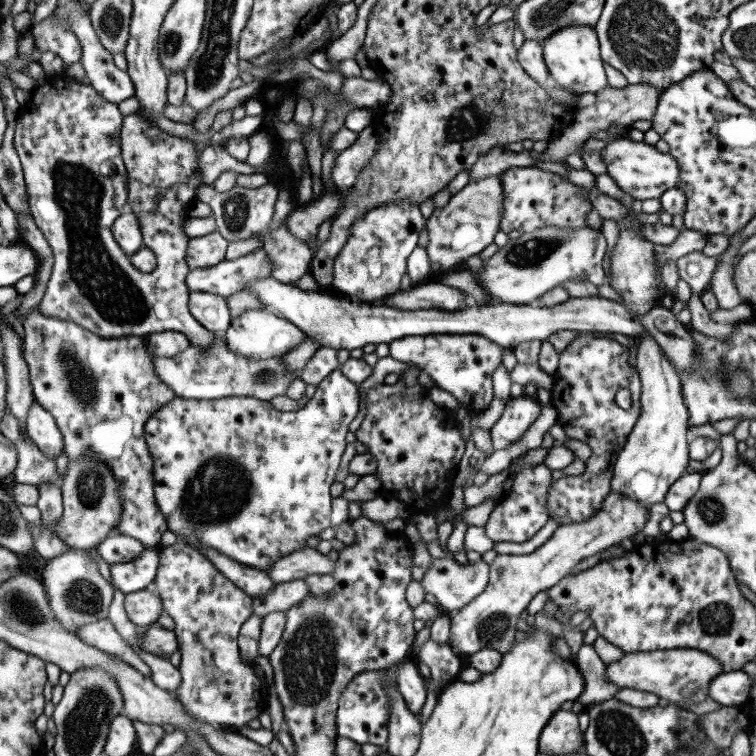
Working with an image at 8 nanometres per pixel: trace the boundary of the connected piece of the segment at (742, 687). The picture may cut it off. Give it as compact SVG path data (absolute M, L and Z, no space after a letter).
M741 670L721 672L709 681L707 696L721 706L730 707L748 702L751 676Z

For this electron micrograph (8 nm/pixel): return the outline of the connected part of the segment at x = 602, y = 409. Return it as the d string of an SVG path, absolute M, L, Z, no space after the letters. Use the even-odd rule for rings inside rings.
M590 333L578 334L568 347L558 353L558 365L551 375L553 385L549 402L565 436L589 446L591 450L582 474L563 475L547 487L544 506L549 519L557 522L558 526L590 520L602 510L603 500L610 492L616 457L640 414L640 380L636 367L630 366L627 358L629 351L617 341ZM620 388L627 388L630 392L631 407L627 410L617 406L613 399Z

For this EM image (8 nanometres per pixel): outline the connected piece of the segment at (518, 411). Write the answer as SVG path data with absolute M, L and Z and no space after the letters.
M532 398L509 399L501 416L491 426L492 451L514 444L541 411L541 405Z

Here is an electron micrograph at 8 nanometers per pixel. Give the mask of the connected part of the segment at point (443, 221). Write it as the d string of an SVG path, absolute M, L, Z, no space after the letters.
M500 174L495 176L479 177L468 183L449 197L449 201L441 208L435 207L433 213L426 218L424 228L427 231L429 242L425 246L429 258L429 277L436 277L442 273L467 269L465 262L471 256L477 256L485 246L493 243L493 238L500 231L501 212L503 212L503 185Z

